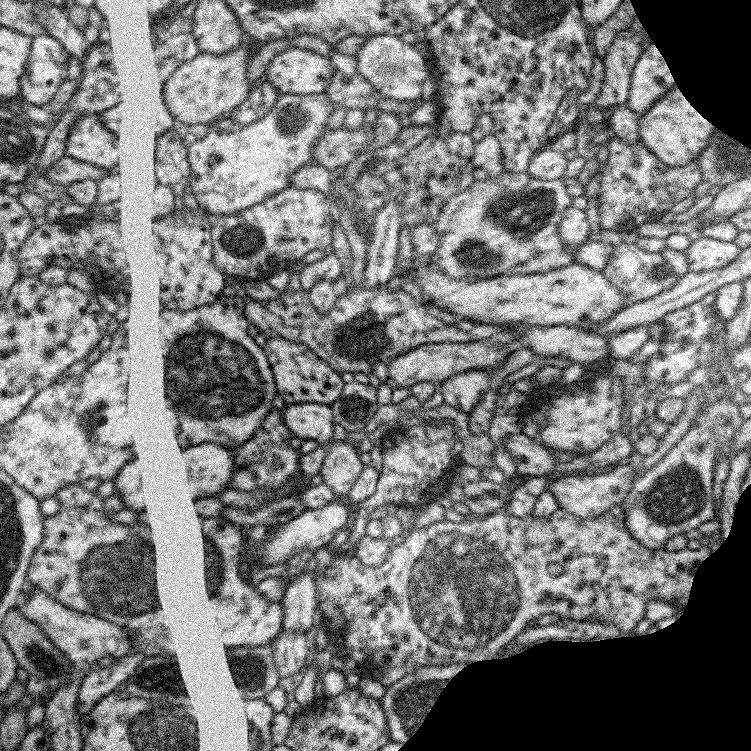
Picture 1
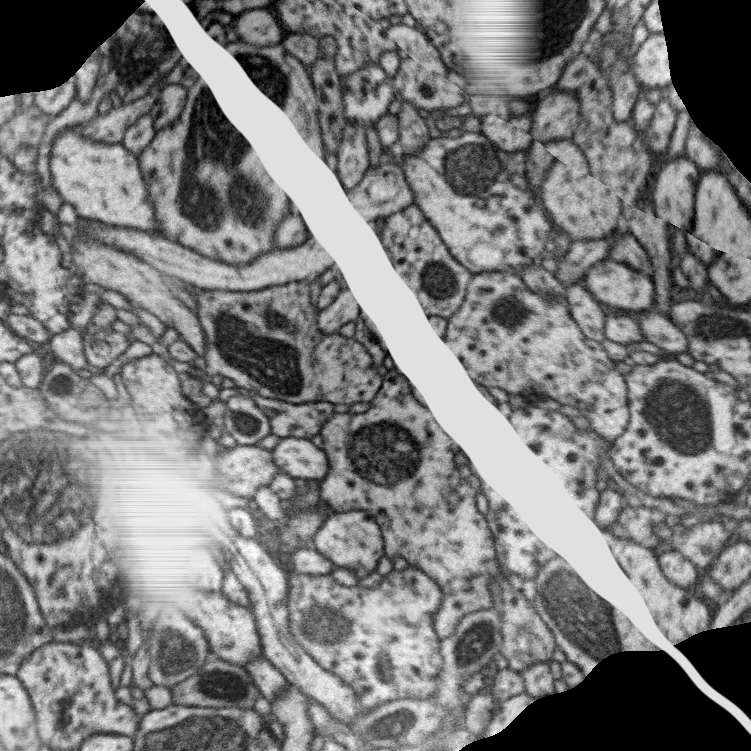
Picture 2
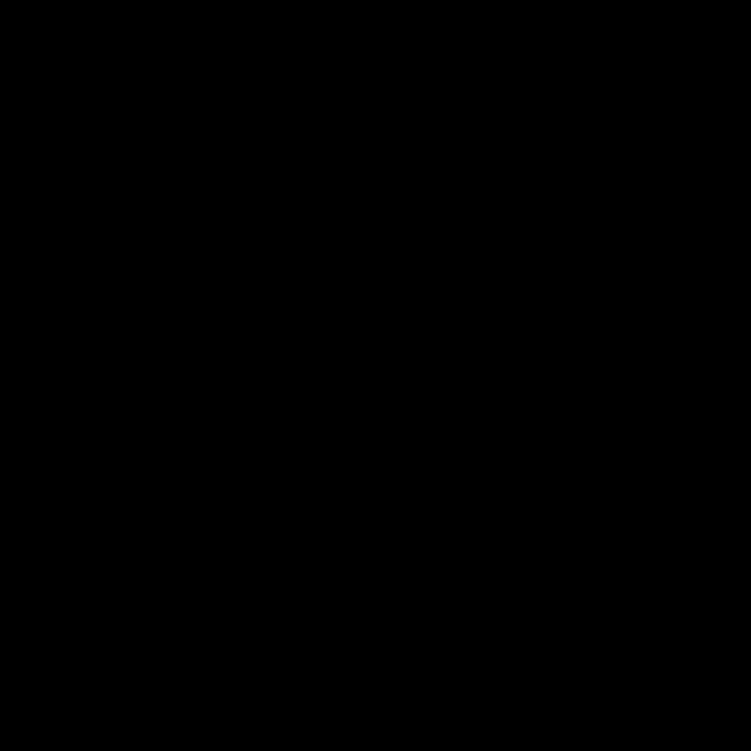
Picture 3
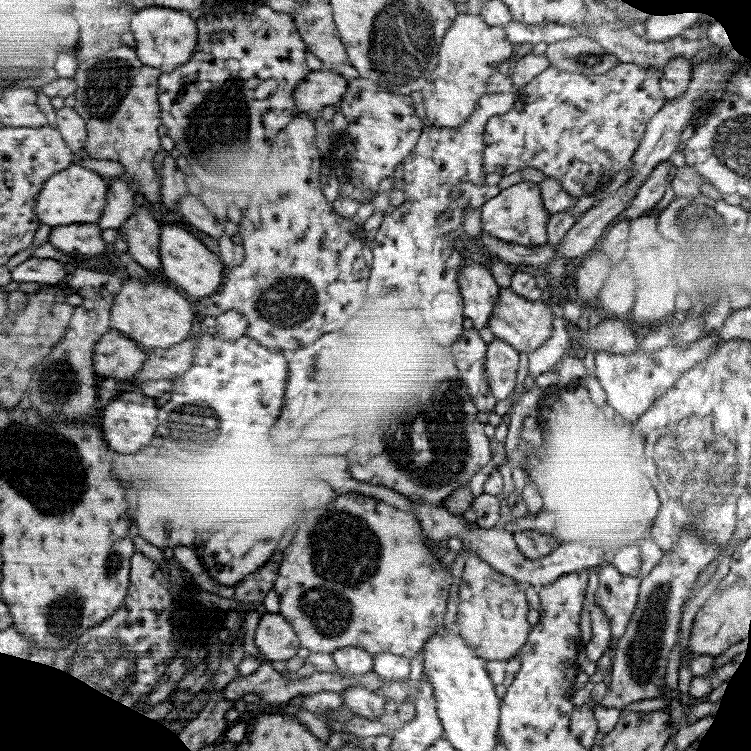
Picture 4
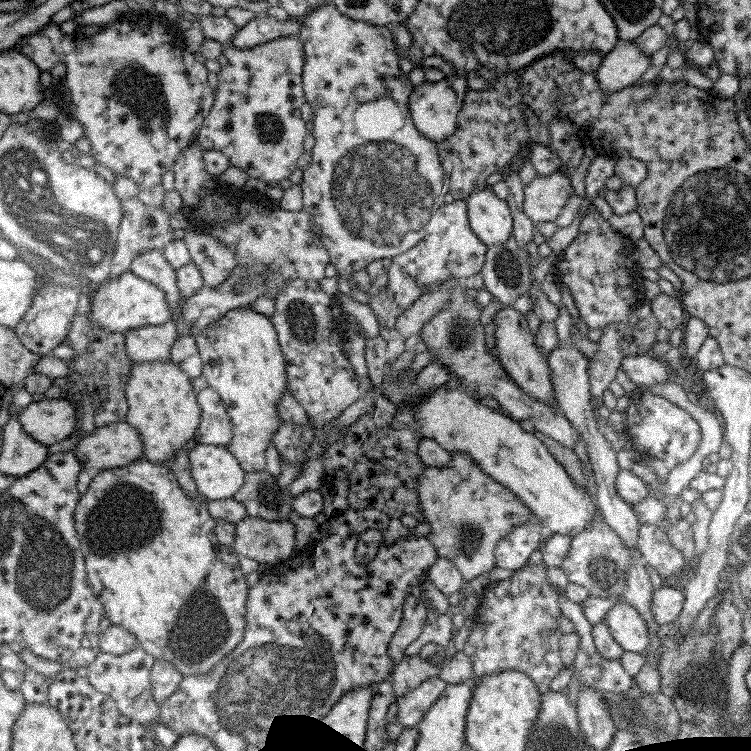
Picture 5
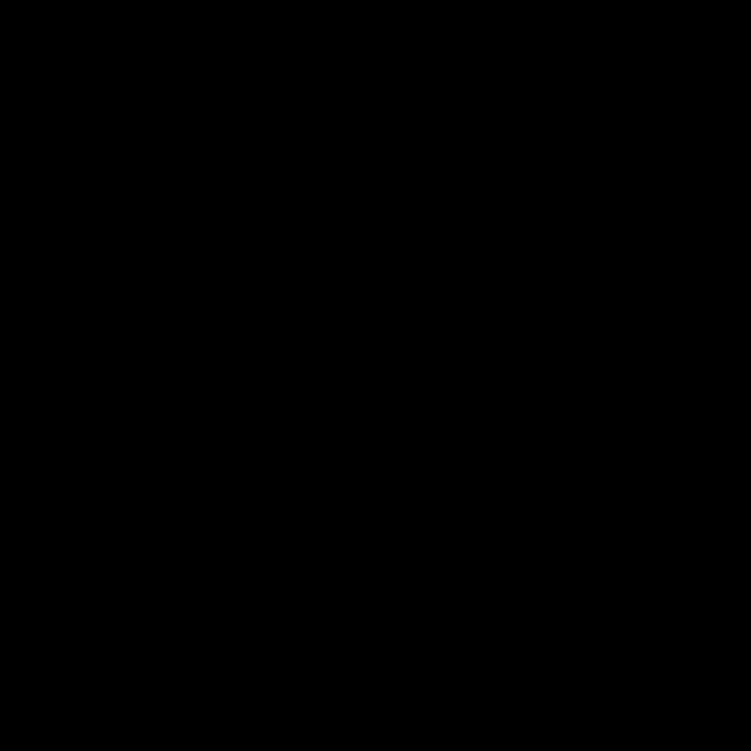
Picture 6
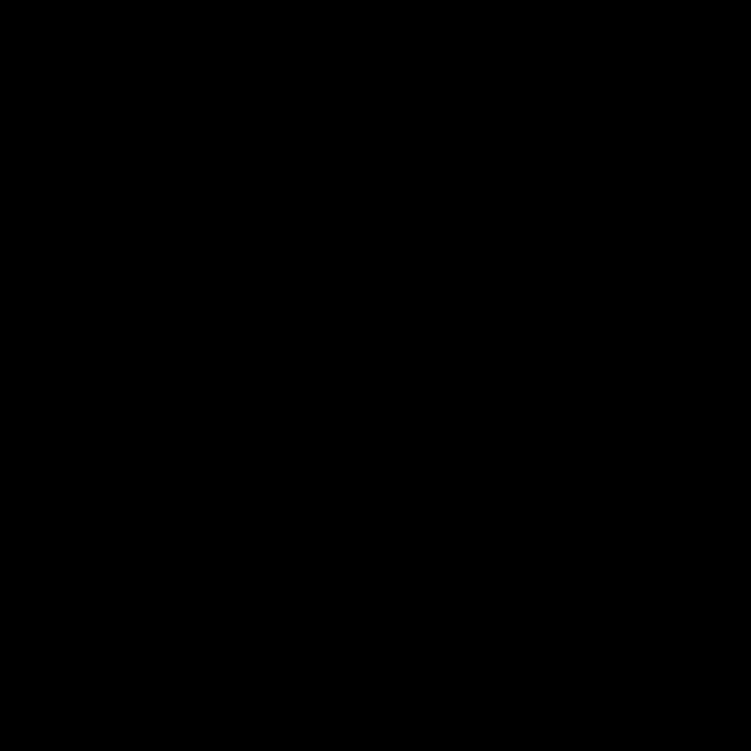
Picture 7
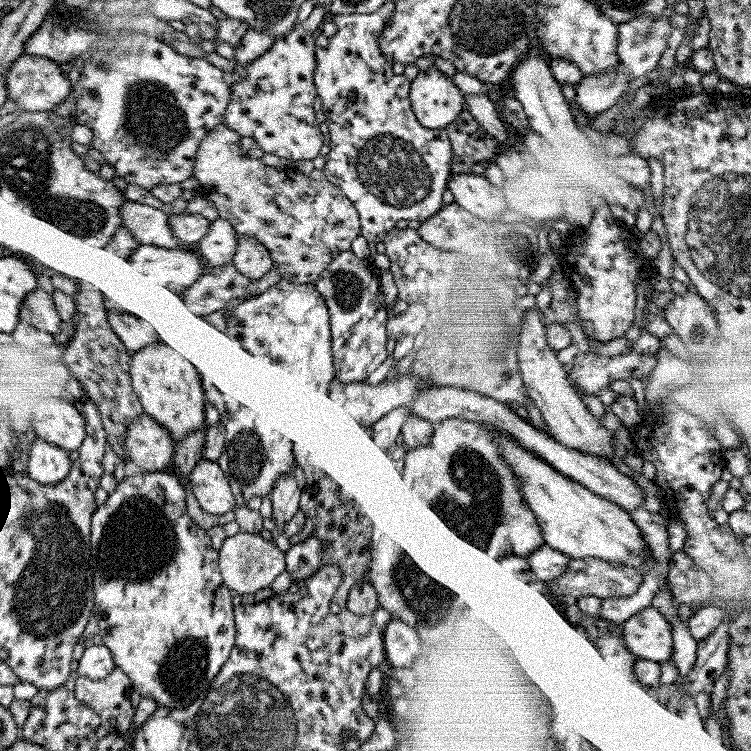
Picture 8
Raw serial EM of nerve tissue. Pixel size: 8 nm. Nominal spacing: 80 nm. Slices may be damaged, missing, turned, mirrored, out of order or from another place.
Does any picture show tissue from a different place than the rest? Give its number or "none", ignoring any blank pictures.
none

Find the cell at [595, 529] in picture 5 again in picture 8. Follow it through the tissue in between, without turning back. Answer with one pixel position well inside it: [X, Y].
[590, 577]

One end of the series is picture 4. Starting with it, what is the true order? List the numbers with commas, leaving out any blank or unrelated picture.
4, 2, 8, 1, 5

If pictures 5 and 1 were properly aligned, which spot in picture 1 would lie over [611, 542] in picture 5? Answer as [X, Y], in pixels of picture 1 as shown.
[637, 301]

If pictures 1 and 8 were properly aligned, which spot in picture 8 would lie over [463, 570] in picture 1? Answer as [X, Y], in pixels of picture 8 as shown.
[733, 253]

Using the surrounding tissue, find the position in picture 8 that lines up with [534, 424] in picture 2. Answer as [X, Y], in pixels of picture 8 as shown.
[297, 143]

